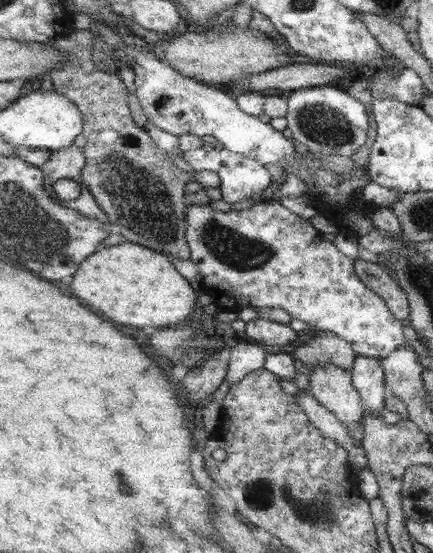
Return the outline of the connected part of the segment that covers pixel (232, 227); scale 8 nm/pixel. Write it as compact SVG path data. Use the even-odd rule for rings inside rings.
M270 199L248 209L213 211L209 205L188 205L186 239L202 282L211 288L213 303L222 310L237 312L245 307L283 309L294 318L307 322L316 331L329 330L350 342L357 355L378 359L391 356L407 344L405 325L387 306L381 295L367 286L356 273L355 259L345 256L333 241L325 240L308 219L289 210L286 203Z

